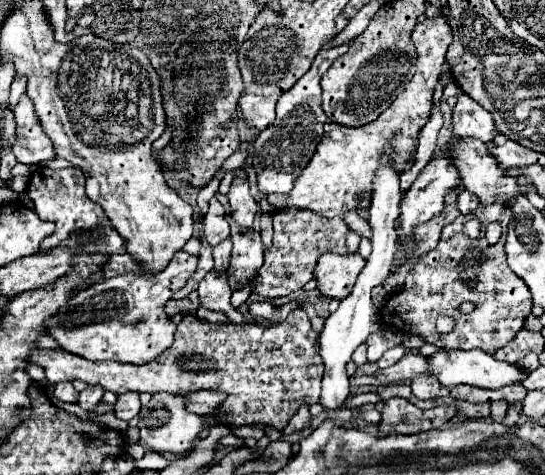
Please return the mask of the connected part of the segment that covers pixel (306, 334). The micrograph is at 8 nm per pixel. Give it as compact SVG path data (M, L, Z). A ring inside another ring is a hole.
M294 309L286 321L278 325L264 327L262 323L206 323L198 321L196 315L184 315L184 319L178 325L174 345L158 357L158 361L144 363L144 365L120 365L116 361L88 361L84 357L72 355L68 351L46 351L36 349L32 351L30 361L46 369L46 379L50 383L60 381L74 381L80 379L88 385L100 385L104 391L112 391L116 395L122 395L126 391L146 391L146 393L190 393L200 389L210 391L222 391L226 393L226 401L218 407L216 419L226 427L240 427L240 425L252 425L252 423L266 423L272 425L276 431L282 431L292 415L302 405L318 403L320 397L320 381L322 381L322 357L316 351L318 333L310 327L308 315L304 309Z

